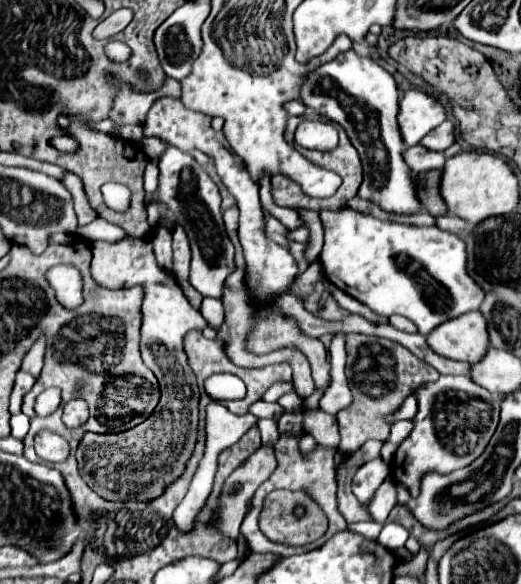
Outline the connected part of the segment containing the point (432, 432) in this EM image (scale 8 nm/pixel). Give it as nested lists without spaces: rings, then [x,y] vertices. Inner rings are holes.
[[[467,374],[441,376],[437,382],[419,386],[415,396],[419,410],[413,418],[413,430],[401,442],[391,460],[391,476],[399,480],[413,498],[419,496],[421,480],[425,474],[451,474],[453,470],[475,462],[487,448],[499,424],[499,398],[477,386]]]

